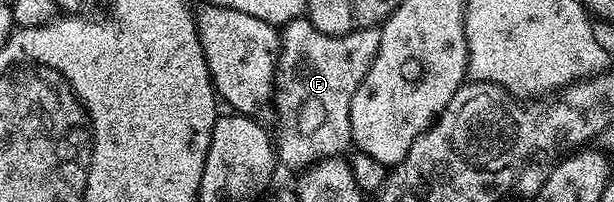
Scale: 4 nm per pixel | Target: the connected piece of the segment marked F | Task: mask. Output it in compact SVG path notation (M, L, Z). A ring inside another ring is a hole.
M305 16L294 18L291 22L285 23L280 30L280 49L278 52L278 68L276 71L276 106L278 102L278 138L276 134L276 158L279 163L282 162L286 166L298 166L297 168L305 168L311 166L313 162L319 162L325 158L337 158L345 155L351 149L352 139L352 120L350 113L352 112L352 96L356 96L356 88L360 88L360 84L364 80L364 76L368 72L368 68L372 64L372 60L376 56L376 52L380 48L381 29L376 26L359 26L348 31L344 36L324 36L324 32L316 32L316 28L312 28L312 24Z

